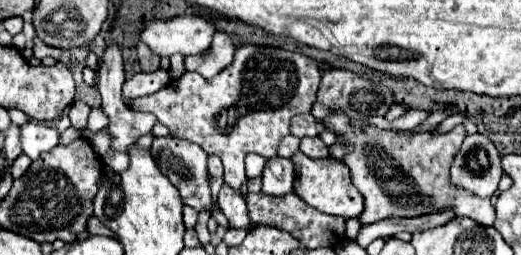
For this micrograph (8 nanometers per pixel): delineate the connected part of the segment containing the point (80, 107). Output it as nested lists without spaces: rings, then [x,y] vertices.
[[[75,100],[75,102],[71,104],[71,110],[69,110],[69,118],[71,118],[73,128],[83,130],[83,128],[85,128],[85,124],[87,124],[89,112],[91,112],[91,108],[89,108],[83,100]]]

